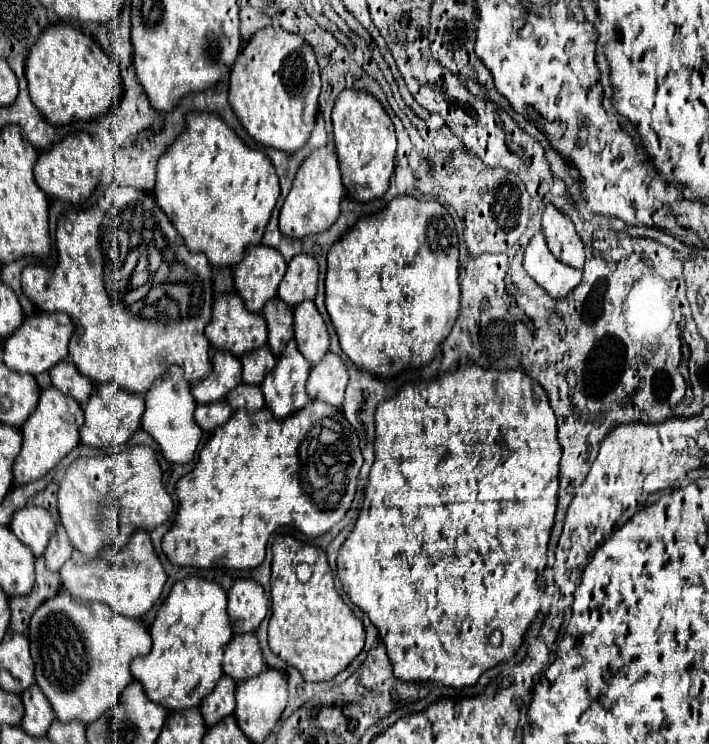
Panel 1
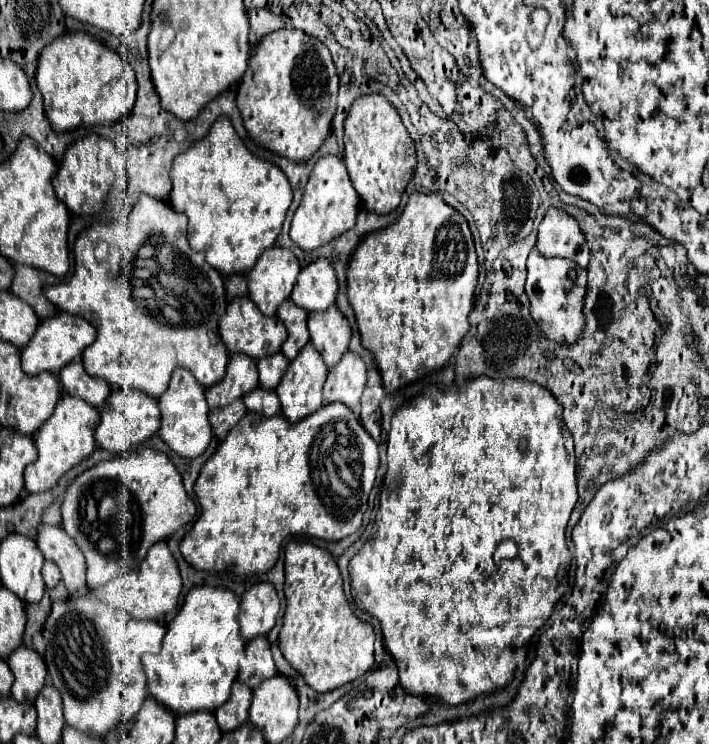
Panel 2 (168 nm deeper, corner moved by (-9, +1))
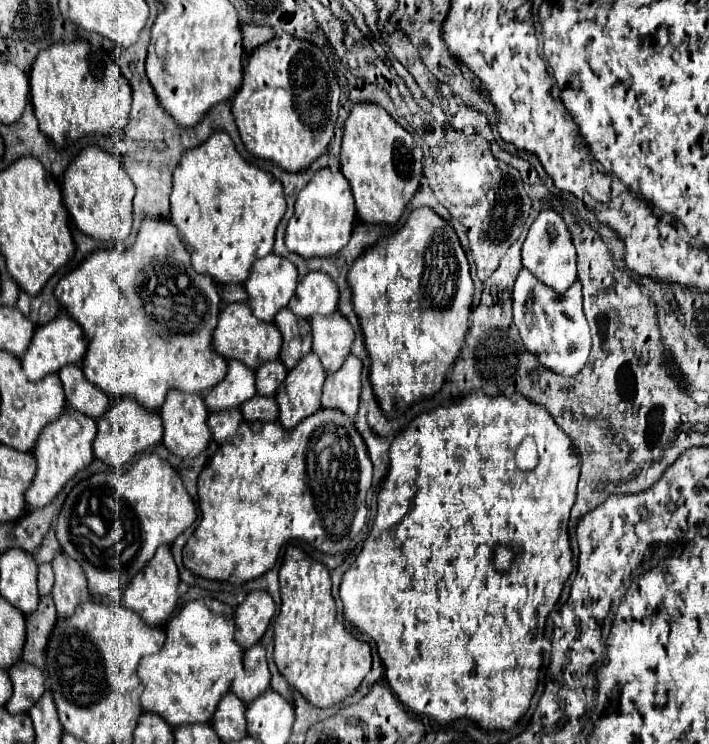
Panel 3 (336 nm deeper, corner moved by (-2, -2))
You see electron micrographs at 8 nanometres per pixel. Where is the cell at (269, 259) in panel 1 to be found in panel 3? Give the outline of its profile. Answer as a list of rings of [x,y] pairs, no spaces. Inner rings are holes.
[[[270,253],[254,261],[250,277],[244,283],[248,305],[254,311],[254,317],[262,321],[272,321],[274,315],[288,305],[296,285],[298,271],[288,259]]]

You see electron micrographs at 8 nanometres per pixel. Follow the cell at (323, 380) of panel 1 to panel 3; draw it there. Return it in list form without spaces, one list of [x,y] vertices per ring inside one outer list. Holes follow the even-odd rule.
[[[348,355],[342,367],[326,377],[322,391],[322,407],[324,409],[340,409],[348,417],[358,411],[360,401],[360,369],[362,361],[354,355]]]

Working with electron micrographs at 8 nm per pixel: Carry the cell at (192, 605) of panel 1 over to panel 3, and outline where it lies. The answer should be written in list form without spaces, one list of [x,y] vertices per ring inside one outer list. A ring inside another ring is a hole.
[[[210,597],[186,603],[166,625],[166,643],[162,651],[142,659],[138,667],[138,677],[144,683],[142,709],[162,715],[170,727],[180,727],[182,723],[208,723],[210,715],[214,715],[214,707],[218,707],[218,699],[230,691],[236,671],[242,669],[242,653],[242,647],[234,643],[234,611],[230,605]]]

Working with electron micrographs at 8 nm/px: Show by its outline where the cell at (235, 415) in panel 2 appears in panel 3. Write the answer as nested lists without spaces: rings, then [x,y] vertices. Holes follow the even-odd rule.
[[[230,409],[230,411],[216,411],[208,415],[208,427],[212,431],[212,439],[220,445],[226,439],[230,439],[232,435],[236,435],[238,425],[242,421],[242,413],[240,409]]]

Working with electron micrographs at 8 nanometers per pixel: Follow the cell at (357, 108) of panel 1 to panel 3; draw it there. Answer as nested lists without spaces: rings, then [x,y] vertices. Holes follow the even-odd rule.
[[[358,103],[342,127],[340,171],[348,179],[362,223],[396,223],[422,181],[422,149],[376,103]]]

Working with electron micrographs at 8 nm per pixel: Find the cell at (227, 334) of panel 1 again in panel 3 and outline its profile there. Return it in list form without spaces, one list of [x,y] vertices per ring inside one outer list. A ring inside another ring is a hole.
[[[230,303],[224,307],[218,319],[218,327],[214,329],[214,349],[222,357],[238,359],[246,363],[250,369],[256,369],[258,365],[270,359],[278,359],[280,347],[282,347],[282,335],[278,335],[278,327],[274,327],[274,323],[254,319],[246,303]]]

